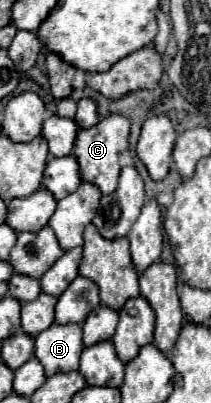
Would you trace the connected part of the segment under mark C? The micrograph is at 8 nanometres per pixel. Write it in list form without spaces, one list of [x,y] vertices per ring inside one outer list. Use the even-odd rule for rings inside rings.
[[[110,115],[102,119],[98,125],[90,129],[80,129],[76,143],[74,143],[74,157],[80,167],[80,177],[84,183],[96,185],[102,195],[110,195],[116,191],[118,175],[120,175],[120,153],[128,149],[128,135],[130,135],[130,123],[122,115]]]

